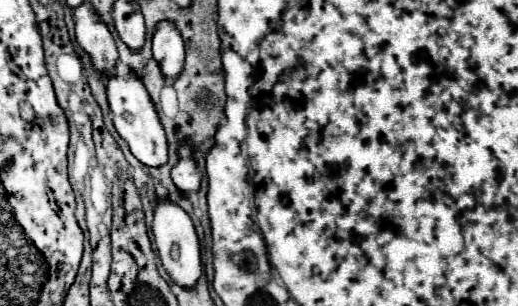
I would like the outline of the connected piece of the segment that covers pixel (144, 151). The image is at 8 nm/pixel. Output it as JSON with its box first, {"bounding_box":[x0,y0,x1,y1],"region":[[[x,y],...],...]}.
{"bounding_box":[107,71,167,167],"region":[[[129,71],[127,75],[109,75],[107,77],[107,99],[113,113],[113,125],[117,133],[127,141],[131,153],[147,167],[159,167],[167,161],[167,141],[165,131],[161,127],[159,115],[155,111],[155,105],[143,85],[143,81],[137,77],[135,71]]]}

